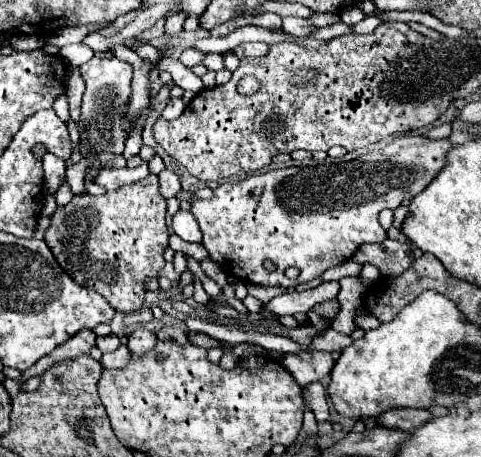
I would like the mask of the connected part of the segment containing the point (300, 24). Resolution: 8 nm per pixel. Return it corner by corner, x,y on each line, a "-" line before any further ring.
285,16
283,22
281,22
281,28
291,36
305,36
313,30
313,26
307,20
295,18
295,16

